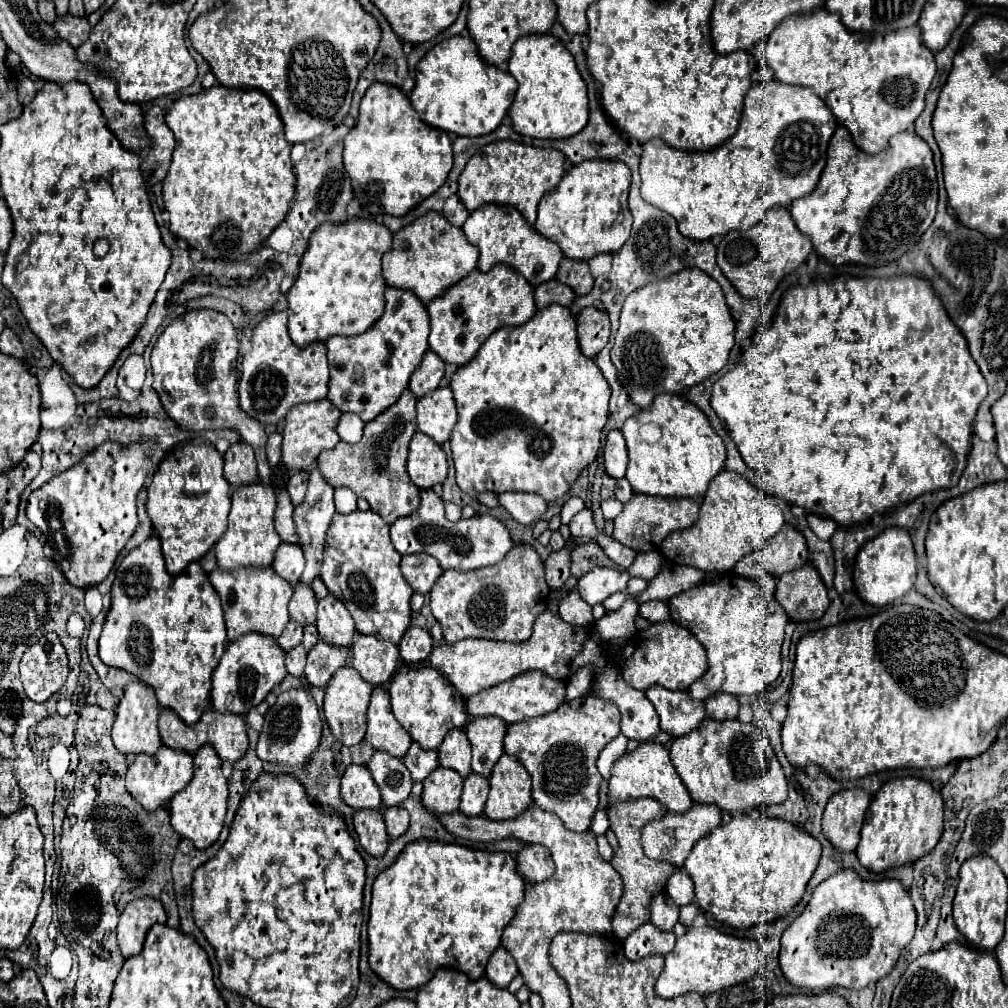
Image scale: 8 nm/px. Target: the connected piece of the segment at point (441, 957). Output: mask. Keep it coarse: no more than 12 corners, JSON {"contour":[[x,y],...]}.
{"contour":[[426,838],[378,874],[370,968],[484,976],[526,880]]}

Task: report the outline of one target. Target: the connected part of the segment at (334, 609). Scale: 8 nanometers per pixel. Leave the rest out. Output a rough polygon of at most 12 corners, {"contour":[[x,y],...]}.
{"contour":[[332,594],[318,600],[316,628],[336,646],[354,642],[354,620]]}

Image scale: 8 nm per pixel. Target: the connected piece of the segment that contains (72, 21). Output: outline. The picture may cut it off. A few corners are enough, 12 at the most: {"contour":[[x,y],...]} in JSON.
{"contour":[[58,16],[52,26],[72,48],[92,30],[86,18]]}

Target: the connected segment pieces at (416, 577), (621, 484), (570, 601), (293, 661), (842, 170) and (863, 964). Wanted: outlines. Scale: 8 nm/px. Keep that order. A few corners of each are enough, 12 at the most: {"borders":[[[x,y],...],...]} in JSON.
{"borders":[[[428,554],[402,556],[402,576],[428,594],[442,574]],[[626,478],[616,482],[616,498],[628,502],[634,494]],[[576,592],[560,604],[560,618],[576,626],[592,626],[592,606]],[[306,648],[286,652],[286,668],[292,676],[302,676]],[[838,124],[790,214],[830,264],[880,266],[936,216],[914,132],[866,156]],[[844,870],[782,934],[798,988],[876,984],[916,930],[900,880]]]}

